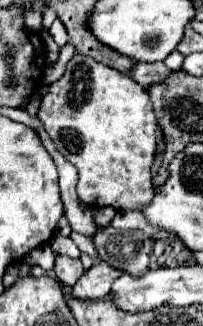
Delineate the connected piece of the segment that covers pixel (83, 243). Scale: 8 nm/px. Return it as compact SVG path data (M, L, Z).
M75 231L69 237L75 241L75 245L79 247L79 251L88 254L93 260L99 260L97 249L95 249L95 245L93 245L91 239L87 239L87 237L83 237L81 233L75 233Z

